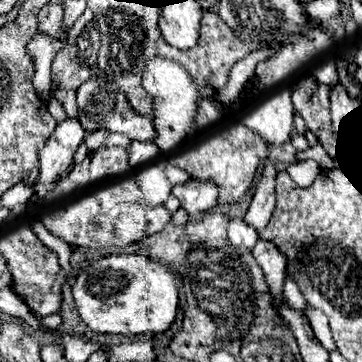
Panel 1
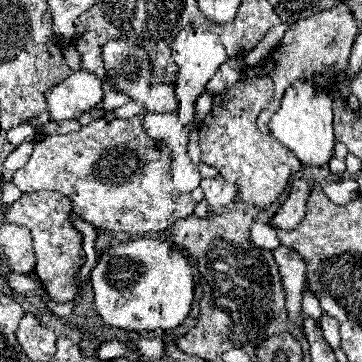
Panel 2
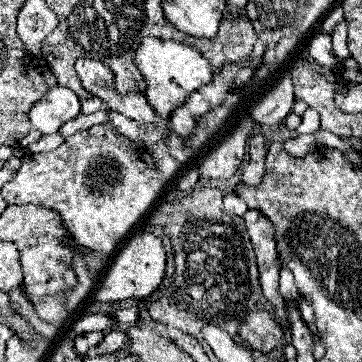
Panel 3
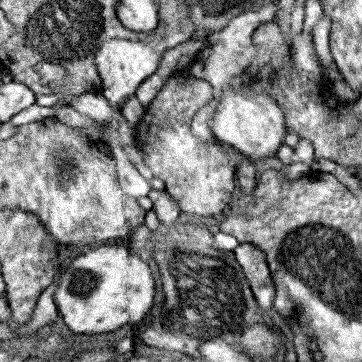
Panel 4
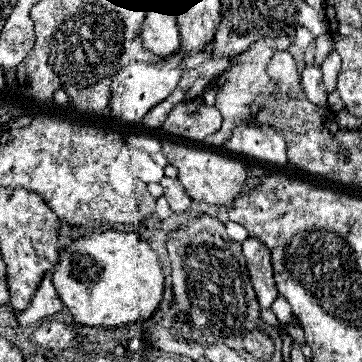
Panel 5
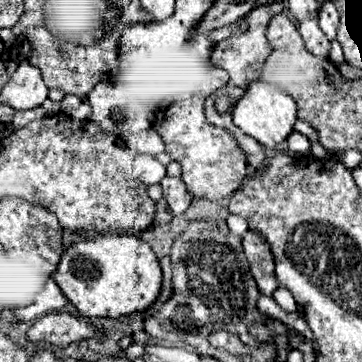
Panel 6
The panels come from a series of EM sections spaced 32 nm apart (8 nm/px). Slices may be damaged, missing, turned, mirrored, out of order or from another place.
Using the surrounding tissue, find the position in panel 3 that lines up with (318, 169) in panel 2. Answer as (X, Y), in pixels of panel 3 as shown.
(275, 125)

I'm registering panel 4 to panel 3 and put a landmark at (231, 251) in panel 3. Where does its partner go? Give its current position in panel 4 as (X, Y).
(222, 279)

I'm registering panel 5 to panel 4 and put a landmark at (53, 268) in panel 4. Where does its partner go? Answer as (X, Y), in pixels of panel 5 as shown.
(54, 249)

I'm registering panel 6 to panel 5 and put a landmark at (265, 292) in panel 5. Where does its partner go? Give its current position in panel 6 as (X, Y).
(266, 281)

